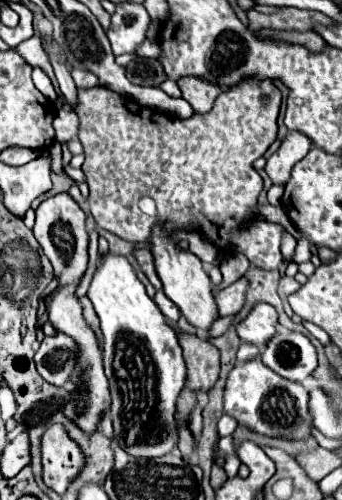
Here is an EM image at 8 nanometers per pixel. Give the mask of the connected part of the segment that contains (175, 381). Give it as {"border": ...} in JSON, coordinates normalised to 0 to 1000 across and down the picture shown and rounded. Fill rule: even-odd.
{"border":[[[310,508],[275,544],[257,596],[292,636],[304,668],[304,740],[322,764],[322,836],[333,848],[333,880],[386,912],[404,916],[462,916],[491,908],[520,888],[520,848],[515,848],[515,800],[544,768],[544,724],[532,712],[532,692],[520,684],[515,660],[491,648],[456,604],[427,588],[421,568],[398,556],[392,536],[357,512]]]}

